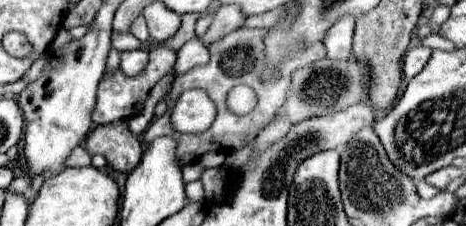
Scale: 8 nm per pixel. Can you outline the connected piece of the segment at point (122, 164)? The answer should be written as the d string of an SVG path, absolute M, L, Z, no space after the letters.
M114 121L98 125L86 139L86 151L90 155L104 155L108 167L128 173L142 159L142 145L126 125L126 121Z

